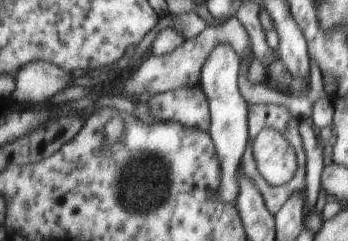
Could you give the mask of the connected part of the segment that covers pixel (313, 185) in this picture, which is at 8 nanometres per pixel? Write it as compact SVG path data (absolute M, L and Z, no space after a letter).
M305 121L301 126L301 137L303 148L308 155L309 166L306 167L308 173L308 190L305 192L305 207L310 208L305 211L305 217L315 209L321 190L321 172L324 166L323 149L325 143L320 139L318 130L314 126L308 125Z

